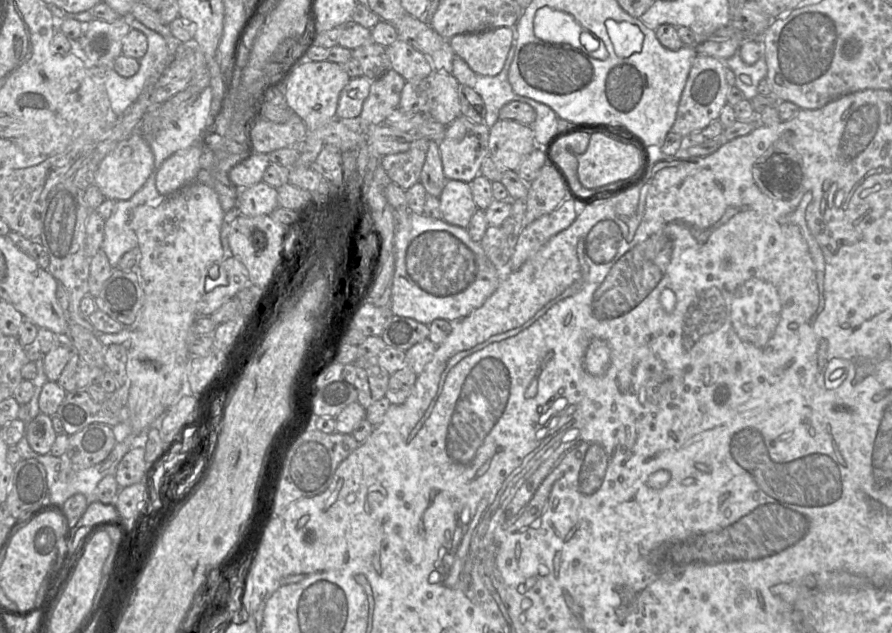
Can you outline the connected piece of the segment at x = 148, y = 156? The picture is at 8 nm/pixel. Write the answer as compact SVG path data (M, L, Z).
M134 132L117 146L99 163L94 184L105 199L115 201L131 198L147 181L154 170L154 155L143 135Z

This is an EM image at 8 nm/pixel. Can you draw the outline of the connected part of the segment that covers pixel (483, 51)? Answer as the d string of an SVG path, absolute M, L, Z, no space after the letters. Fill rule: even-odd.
M499 27L484 32L458 34L449 42L454 52L467 62L470 68L486 76L495 76L503 69L514 38L514 27Z

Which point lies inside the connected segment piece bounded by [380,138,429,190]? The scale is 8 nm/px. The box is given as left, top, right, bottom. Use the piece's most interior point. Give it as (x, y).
(404, 169)

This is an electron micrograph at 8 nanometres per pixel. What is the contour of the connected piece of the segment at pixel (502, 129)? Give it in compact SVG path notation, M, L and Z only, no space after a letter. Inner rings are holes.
M499 119L489 128L489 157L507 169L516 171L521 161L537 145L531 126Z

